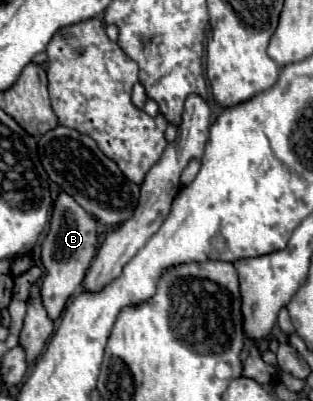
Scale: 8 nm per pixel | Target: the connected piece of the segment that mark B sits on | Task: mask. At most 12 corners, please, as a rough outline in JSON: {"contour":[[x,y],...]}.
{"contour":[[69,193],[41,243],[41,297],[51,319],[81,287],[97,221]]}

